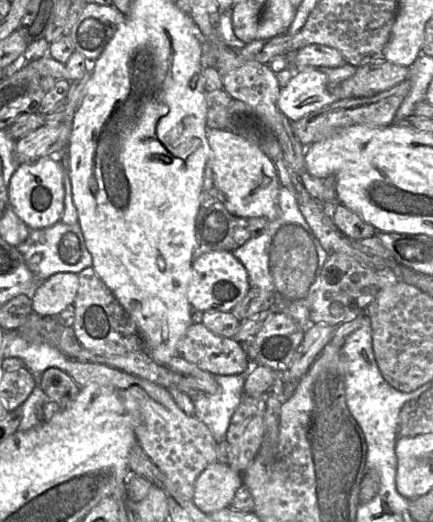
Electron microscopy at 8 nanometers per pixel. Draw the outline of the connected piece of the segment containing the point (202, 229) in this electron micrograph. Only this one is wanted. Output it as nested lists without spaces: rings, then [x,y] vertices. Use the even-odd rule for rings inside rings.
[[[216,201],[208,209],[200,207],[199,210],[201,214],[196,219],[196,248],[193,253],[193,261],[211,251],[234,251],[251,238],[248,220],[231,214],[220,201]]]

